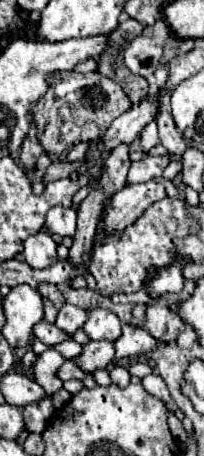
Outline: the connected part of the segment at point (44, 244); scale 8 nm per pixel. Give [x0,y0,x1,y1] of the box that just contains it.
[23,231,57,269]

